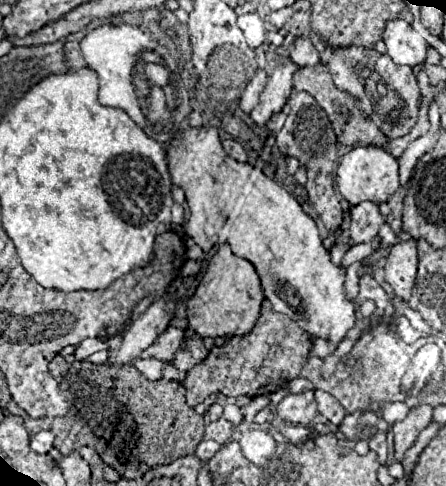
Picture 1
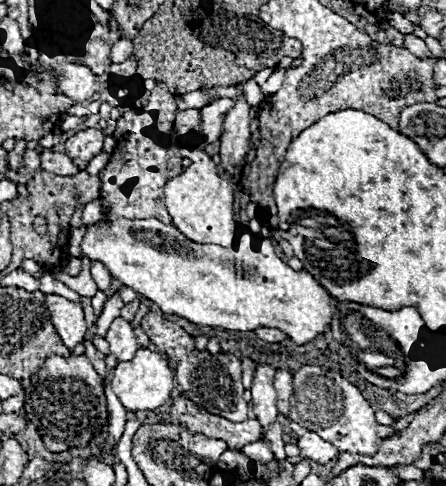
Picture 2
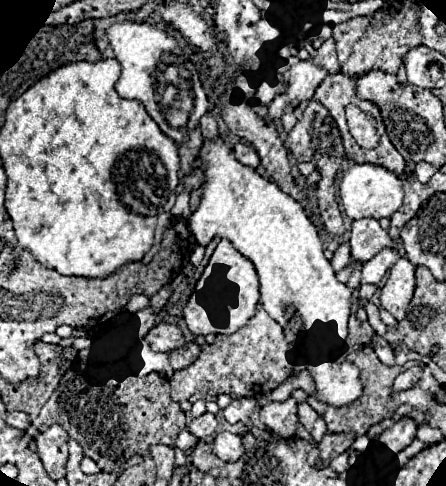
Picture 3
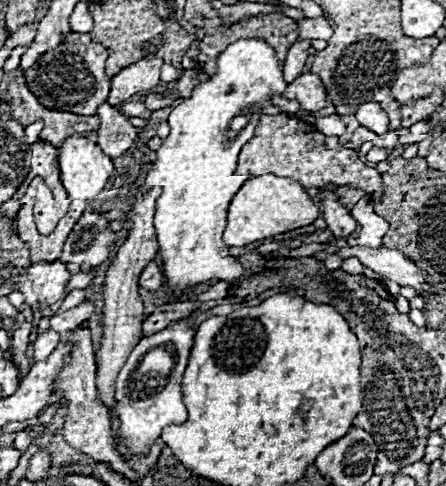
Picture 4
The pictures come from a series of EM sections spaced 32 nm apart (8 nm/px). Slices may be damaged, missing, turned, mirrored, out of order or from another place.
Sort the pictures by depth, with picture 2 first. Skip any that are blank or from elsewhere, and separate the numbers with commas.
2, 1, 3, 4

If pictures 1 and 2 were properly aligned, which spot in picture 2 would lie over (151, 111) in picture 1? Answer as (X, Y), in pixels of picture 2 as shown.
(363, 324)

